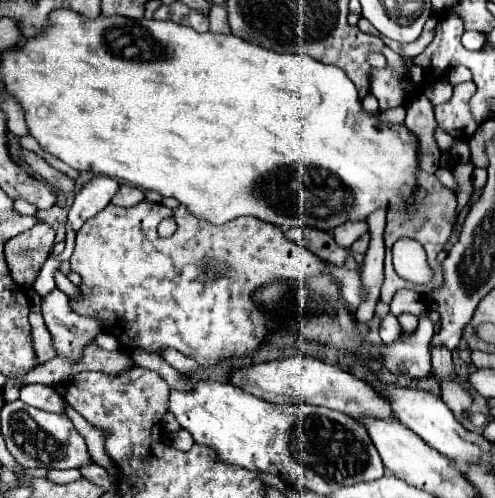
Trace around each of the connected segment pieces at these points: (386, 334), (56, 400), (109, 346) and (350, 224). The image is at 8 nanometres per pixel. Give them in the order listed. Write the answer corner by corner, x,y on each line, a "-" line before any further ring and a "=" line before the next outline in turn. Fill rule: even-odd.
387,314
381,322
381,338
385,344
393,344
397,340
397,318
393,314
=
29,384
21,388
19,396
25,404
35,406
45,412
55,412
55,414
65,414
65,402
63,396
55,392
53,386
43,386
43,384
=
101,332
101,334
95,338
95,342
97,342
101,348
105,348
105,350
121,350
119,340
117,340
113,334
109,334
109,332
=
347,220
343,226
337,226
335,230
333,230
333,236
337,238
337,242
341,244
341,246
345,246
345,248
351,248
351,244
361,236
361,234
365,234
367,232
367,222
365,220

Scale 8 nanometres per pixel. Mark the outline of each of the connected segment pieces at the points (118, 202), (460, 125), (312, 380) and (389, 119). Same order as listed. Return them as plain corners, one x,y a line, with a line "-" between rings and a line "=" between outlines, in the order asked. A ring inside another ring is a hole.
121,184
121,192
119,196
113,196
113,204
115,206
135,206
143,200
143,192
139,188
133,188
133,186
127,186
127,184
=
473,81
464,82
453,88
455,96
441,106
435,106
437,124
447,124
449,132
475,132
477,122
469,112
469,98
476,92
=
289,356
269,362
259,362
247,368
233,370
229,382
257,398
275,404
317,404
327,406
337,412
345,412
353,418
357,416
375,416
375,418
393,418
389,404
365,382
353,374
343,372
339,366
325,364
311,356
=
399,106
399,108
389,108
389,110
383,110
377,114
377,118
383,122
383,124
395,124
399,120
405,120
405,108

